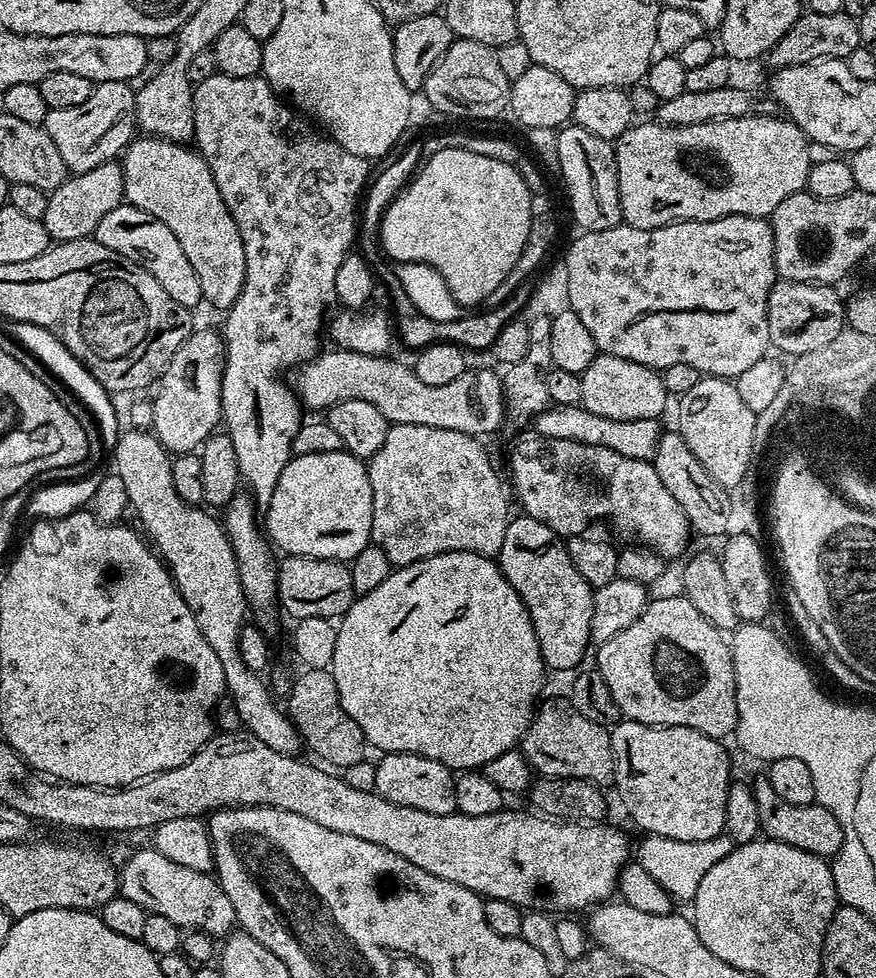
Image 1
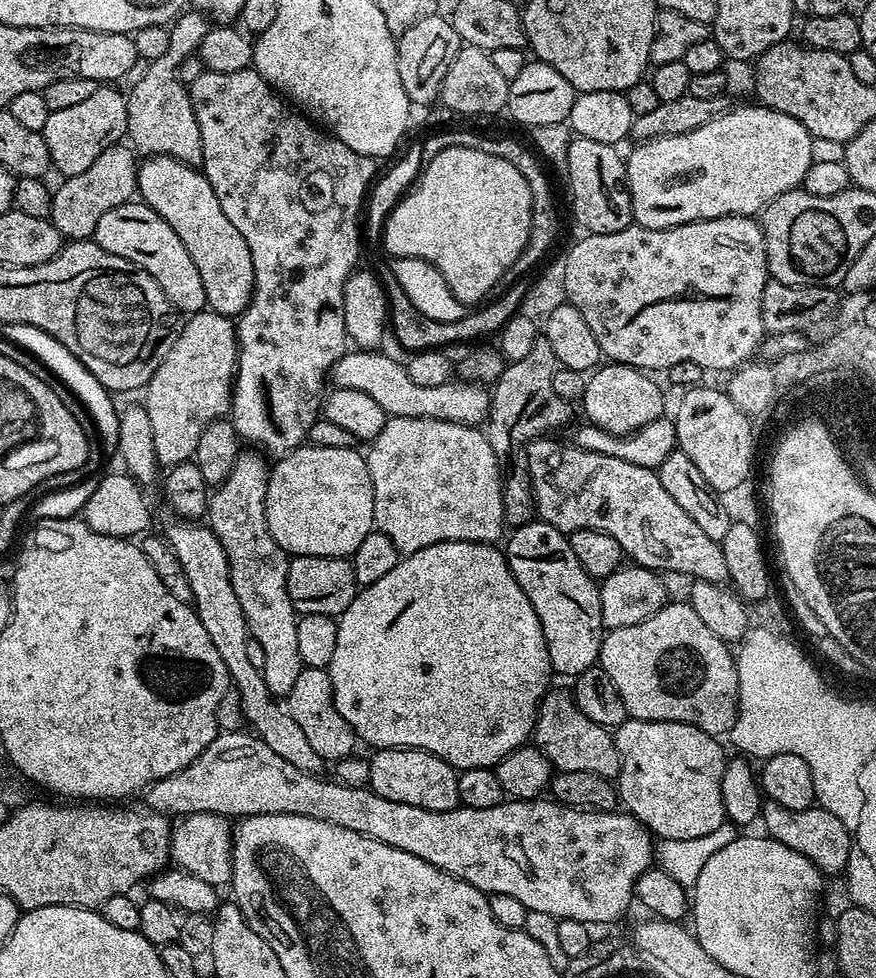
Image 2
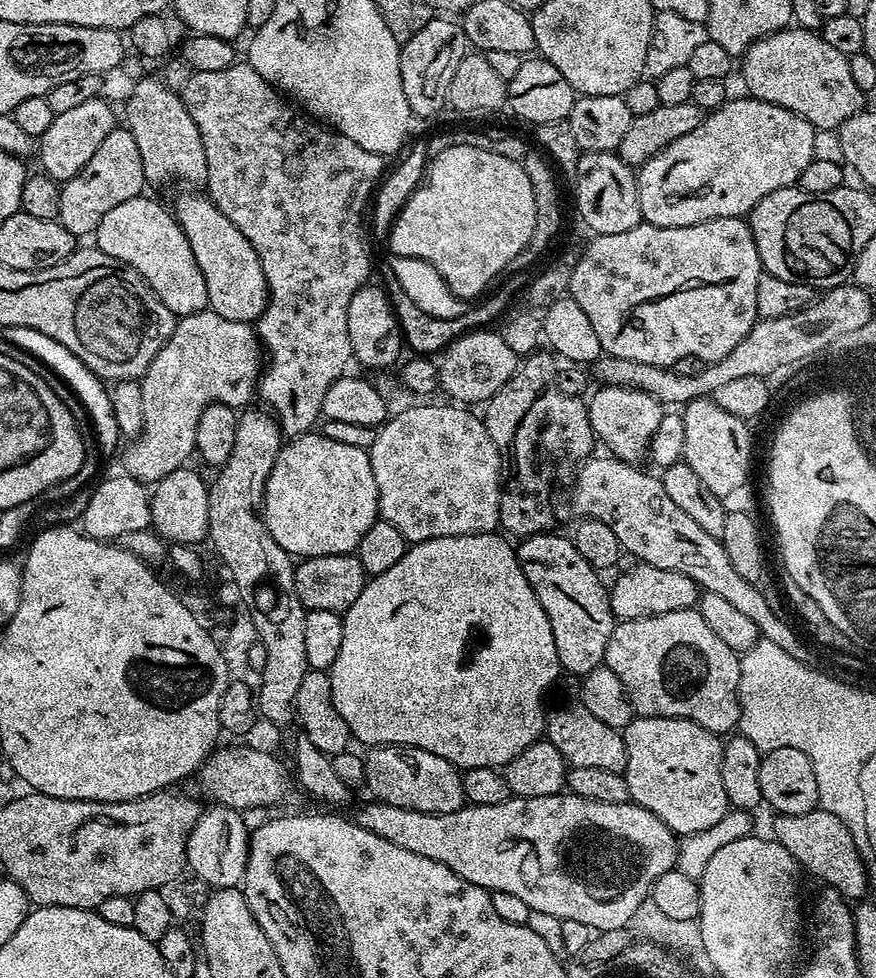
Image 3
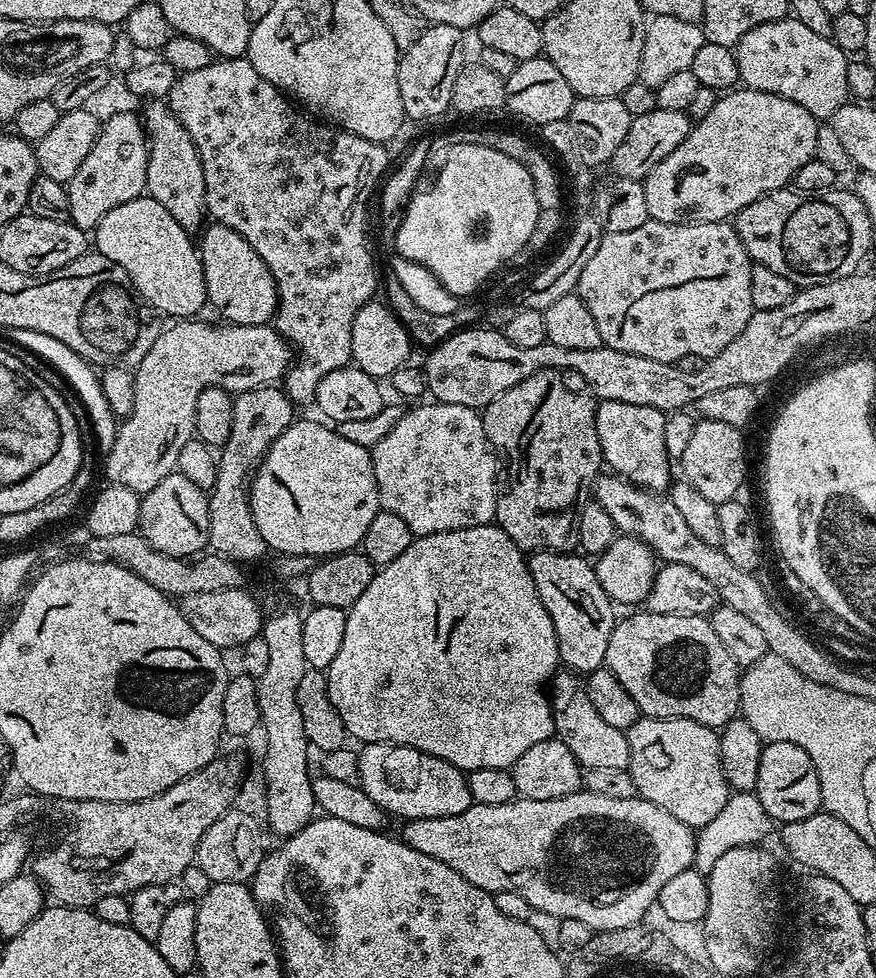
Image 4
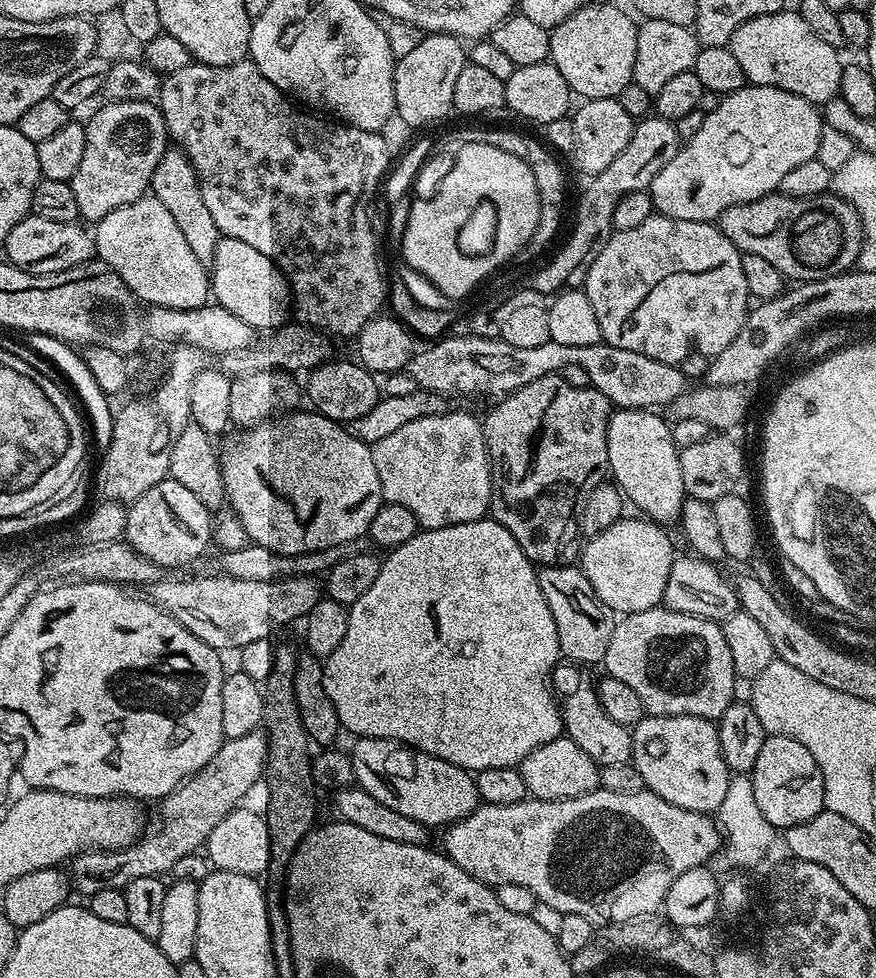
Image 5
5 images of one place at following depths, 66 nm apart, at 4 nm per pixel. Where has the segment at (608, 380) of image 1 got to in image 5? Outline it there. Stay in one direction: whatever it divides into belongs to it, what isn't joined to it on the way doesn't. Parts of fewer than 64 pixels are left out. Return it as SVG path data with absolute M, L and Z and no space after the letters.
M622 408L613 411L608 419L606 450L608 470L617 488L624 493L629 505L637 508L650 521L679 521L682 502L686 498L680 449L672 437L672 424L660 417L656 410L643 408Z

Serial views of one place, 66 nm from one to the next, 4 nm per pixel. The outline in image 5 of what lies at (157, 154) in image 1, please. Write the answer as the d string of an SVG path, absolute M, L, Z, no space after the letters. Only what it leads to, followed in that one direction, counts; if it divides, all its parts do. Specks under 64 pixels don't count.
M221 236L214 250L214 262L210 266L210 296L215 303L230 310L234 318L242 318L242 322L257 330L281 327L294 308L292 290L279 266L266 258L266 254L254 250L254 246L229 236Z

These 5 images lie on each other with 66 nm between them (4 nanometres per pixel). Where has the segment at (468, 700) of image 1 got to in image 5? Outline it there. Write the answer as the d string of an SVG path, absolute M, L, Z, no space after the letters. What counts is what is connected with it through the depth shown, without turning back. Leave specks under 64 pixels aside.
M485 518L417 531L410 542L402 542L402 546L391 549L383 557L378 578L374 578L374 586L370 586L370 590L366 590L366 594L362 594L362 598L358 598L358 602L348 608L346 638L342 638L342 646L338 646L338 650L326 658L324 685L328 700L334 702L334 710L345 733L353 732L356 738L369 736L379 740L394 740L397 744L415 748L417 752L425 752L434 758L442 758L442 762L450 762L475 774L498 766L517 767L526 754L562 735L564 719L560 716L560 705L550 683L552 667L561 656L554 614L550 614L550 606L546 606L546 598L542 598L537 565L526 558L522 546L514 542L514 534L510 534L506 526L499 524L495 518Z

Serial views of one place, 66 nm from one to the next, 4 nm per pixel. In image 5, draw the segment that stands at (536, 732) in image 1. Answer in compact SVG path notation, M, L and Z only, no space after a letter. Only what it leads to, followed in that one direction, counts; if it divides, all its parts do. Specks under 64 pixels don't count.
M558 662L552 667L551 685L564 719L563 735L568 736L598 766L614 766L618 762L629 763L632 758L632 734L626 726L618 726L602 710L596 693L597 681L587 667L575 662Z

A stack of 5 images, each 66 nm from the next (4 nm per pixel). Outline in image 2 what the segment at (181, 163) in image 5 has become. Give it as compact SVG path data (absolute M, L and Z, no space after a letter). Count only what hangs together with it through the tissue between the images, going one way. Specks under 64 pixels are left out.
M185 10L172 21L168 28L170 42L167 51L159 58L147 61L148 69L138 86L128 88L127 139L141 157L169 156L183 164L203 165L202 130L198 130L198 118L194 114L189 85L180 81L180 64L186 58L197 55L200 43L210 27L207 15L196 10Z

